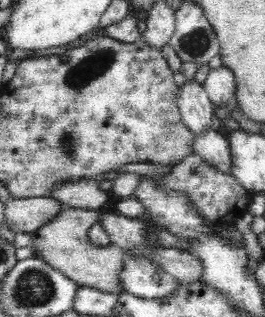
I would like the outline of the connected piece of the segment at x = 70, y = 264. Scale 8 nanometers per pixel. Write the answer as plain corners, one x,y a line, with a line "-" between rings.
64,205
54,220
47,221
42,228
32,234
31,246
35,254
52,268
59,270
64,276
81,286
89,286
100,291
110,291
120,296
123,290
119,286
117,274
123,264
124,250
115,244
100,248
94,246
88,238
90,228
98,220
98,210
74,208

